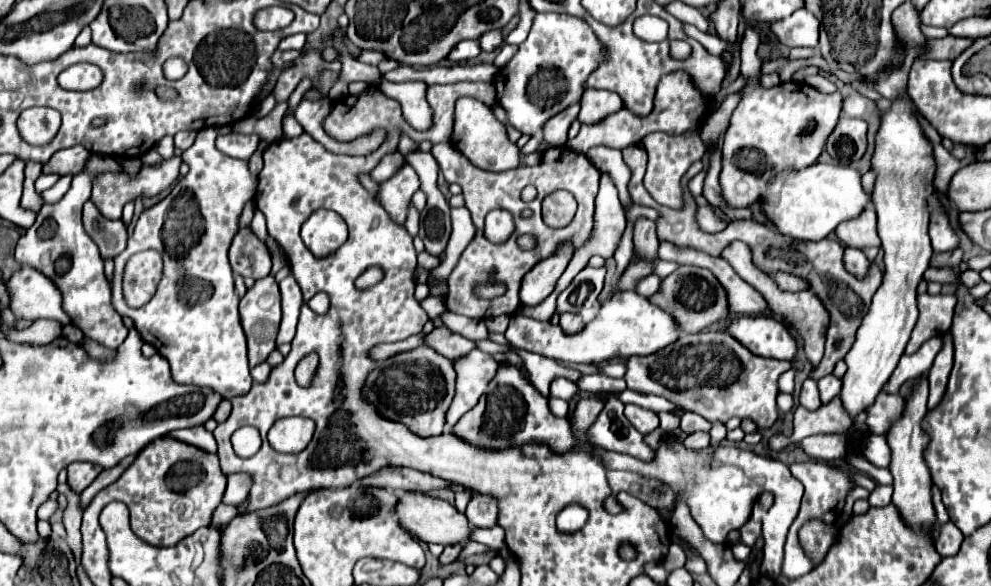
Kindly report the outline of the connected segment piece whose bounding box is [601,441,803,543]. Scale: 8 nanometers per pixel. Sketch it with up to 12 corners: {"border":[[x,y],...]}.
{"border":[[663,441],[657,461],[603,451],[607,469],[659,477],[703,537],[725,543],[753,499],[803,497],[785,463]]}

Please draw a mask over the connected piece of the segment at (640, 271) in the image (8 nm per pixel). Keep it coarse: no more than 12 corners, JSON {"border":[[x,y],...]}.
{"border":[[655,221],[635,223],[633,259],[617,291],[633,291],[659,261]]}

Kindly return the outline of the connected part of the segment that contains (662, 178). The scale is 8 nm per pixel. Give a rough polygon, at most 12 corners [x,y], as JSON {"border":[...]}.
{"border":[[649,133],[645,189],[683,209],[681,179],[705,155],[701,137]]}

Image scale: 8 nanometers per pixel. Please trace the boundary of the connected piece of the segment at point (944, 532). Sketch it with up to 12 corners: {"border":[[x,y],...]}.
{"border":[[951,521],[939,527],[935,549],[955,555],[963,533]]}

